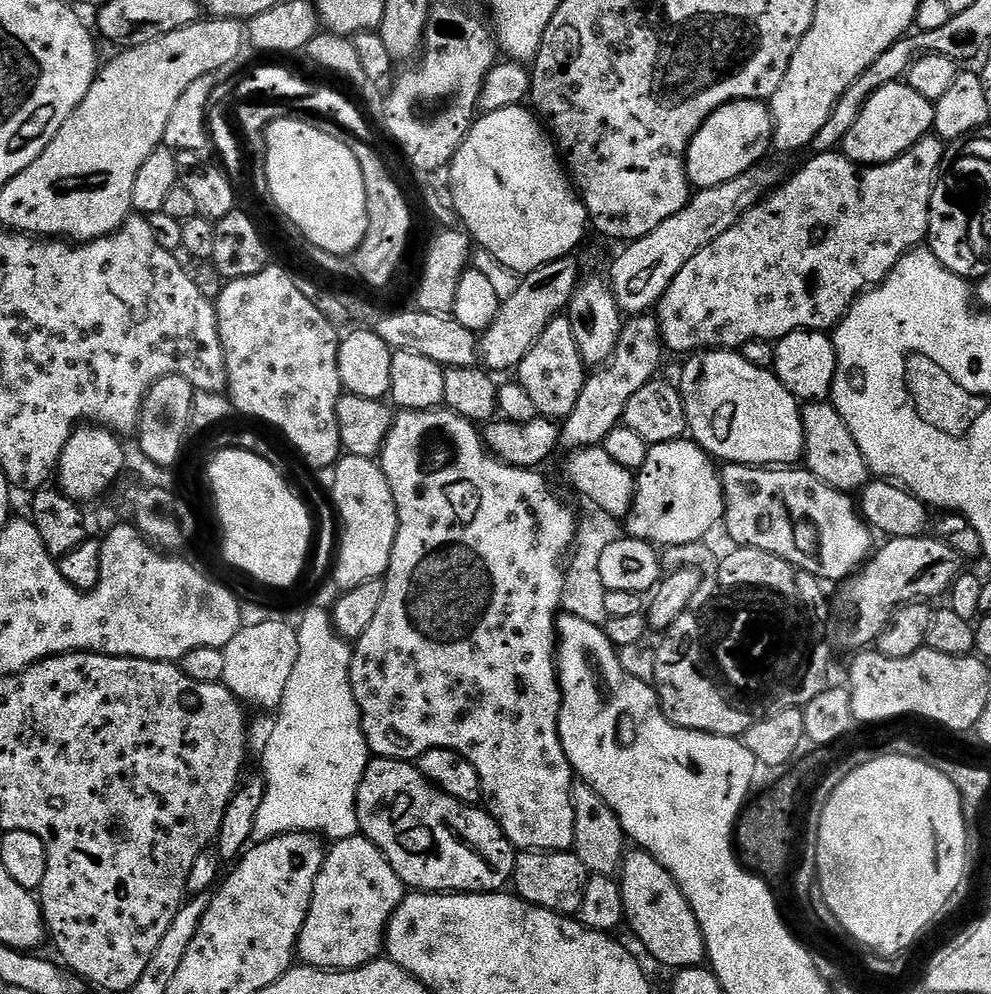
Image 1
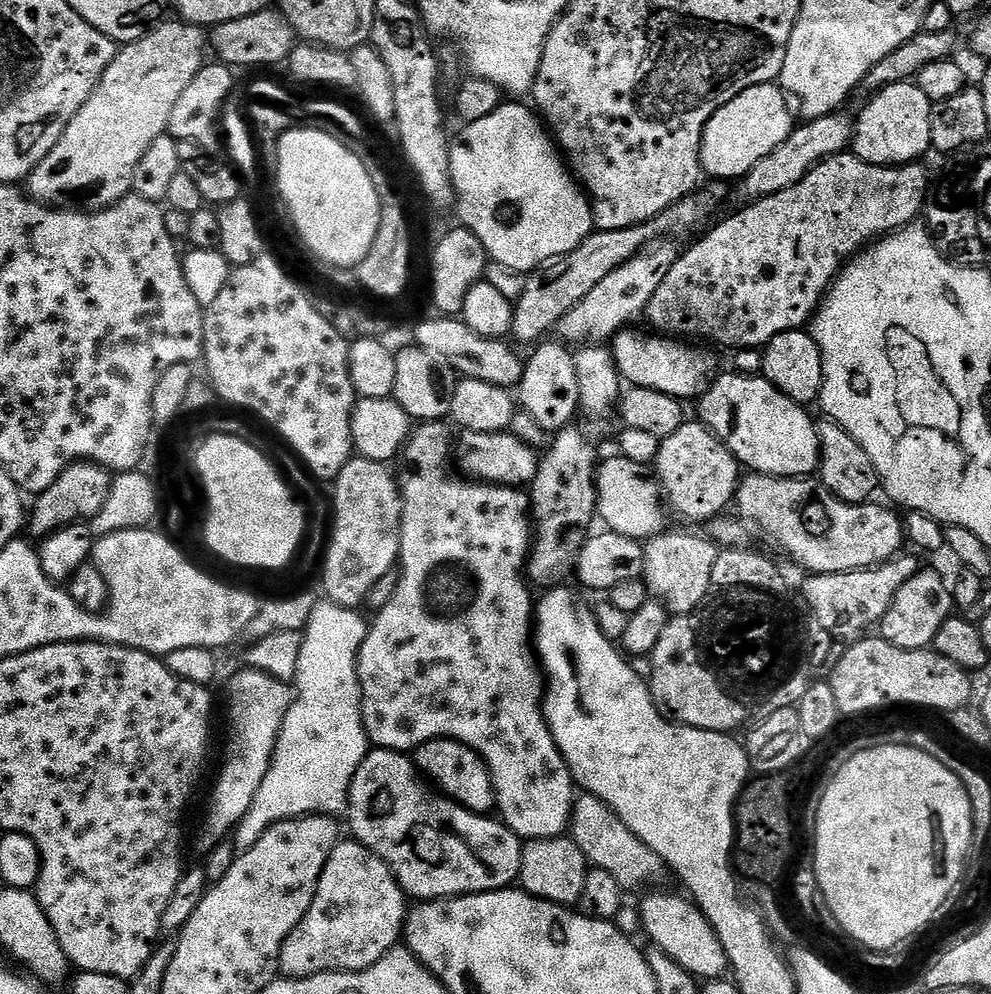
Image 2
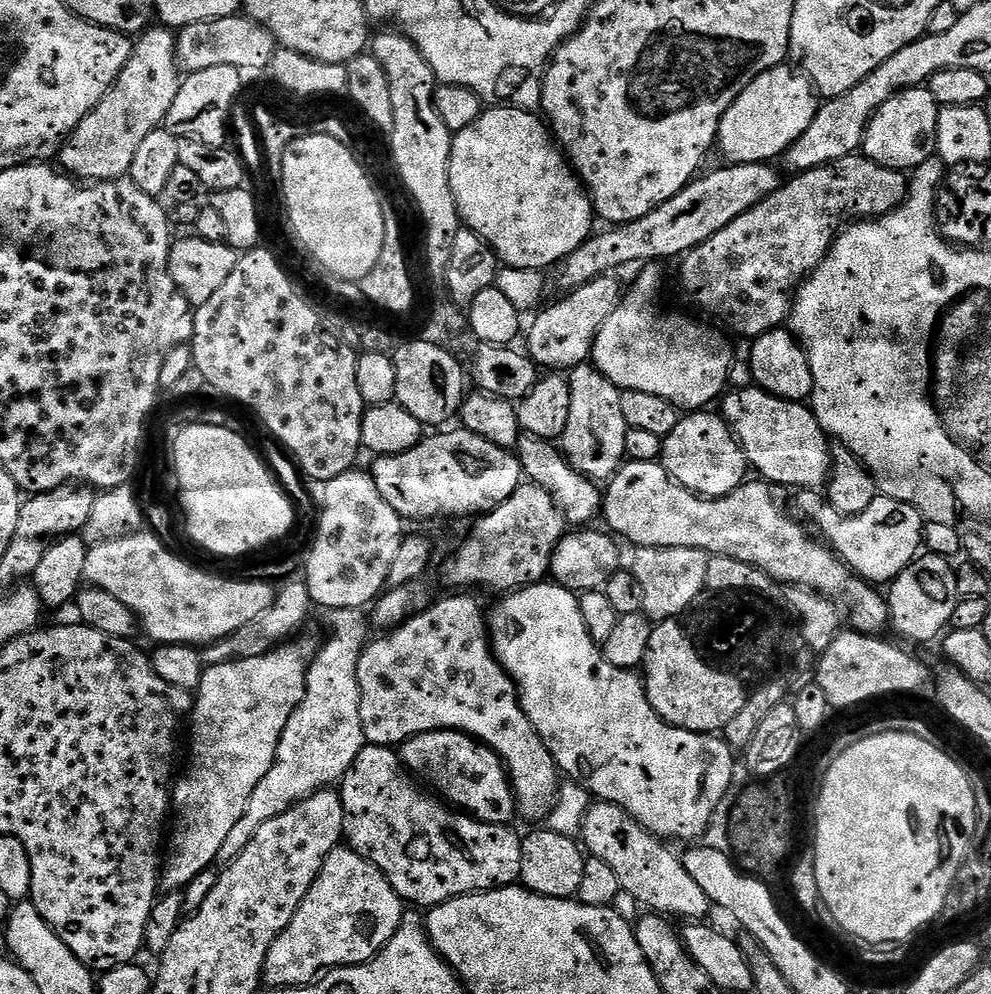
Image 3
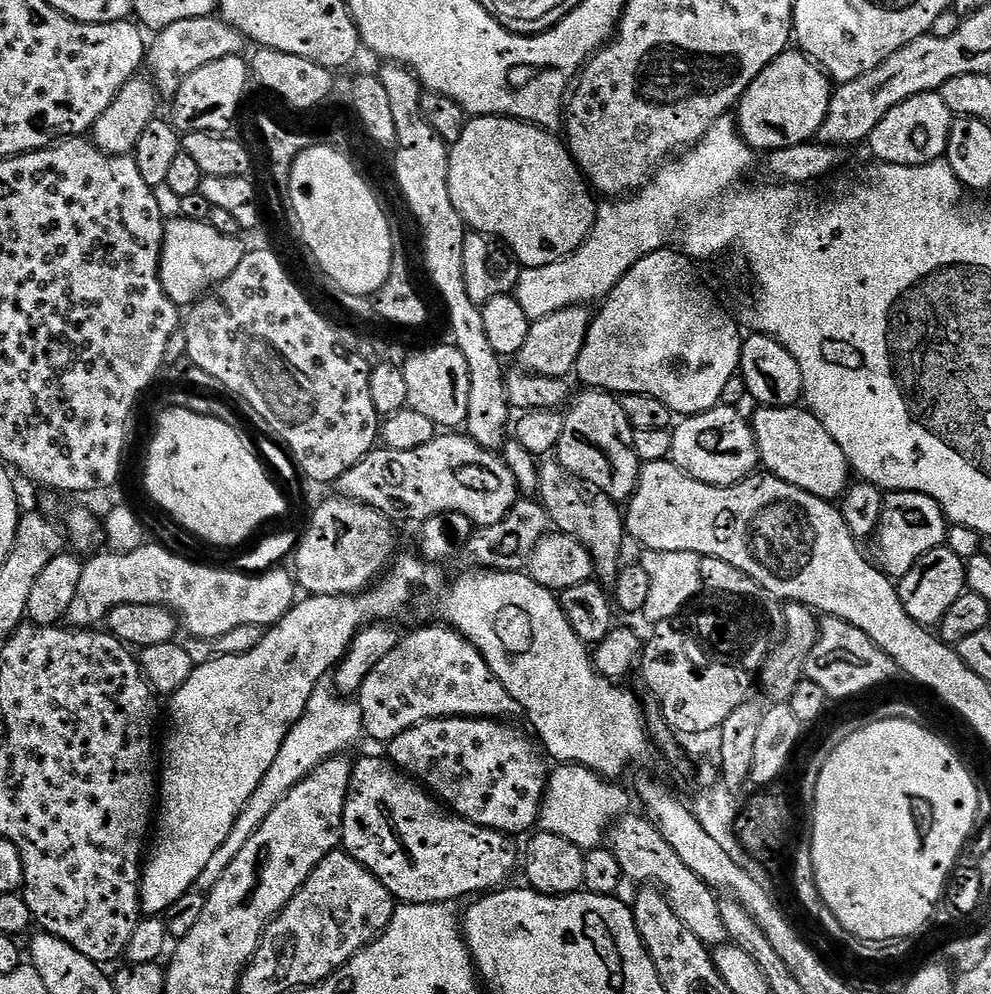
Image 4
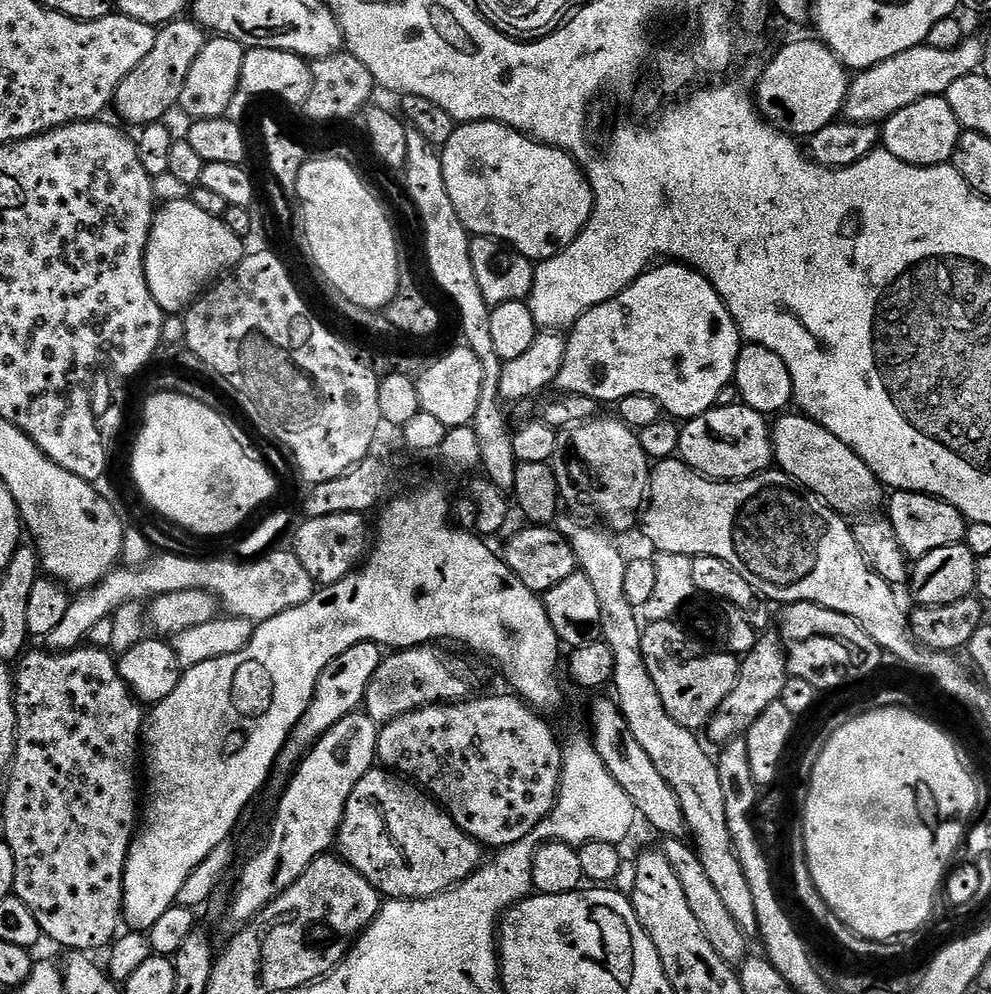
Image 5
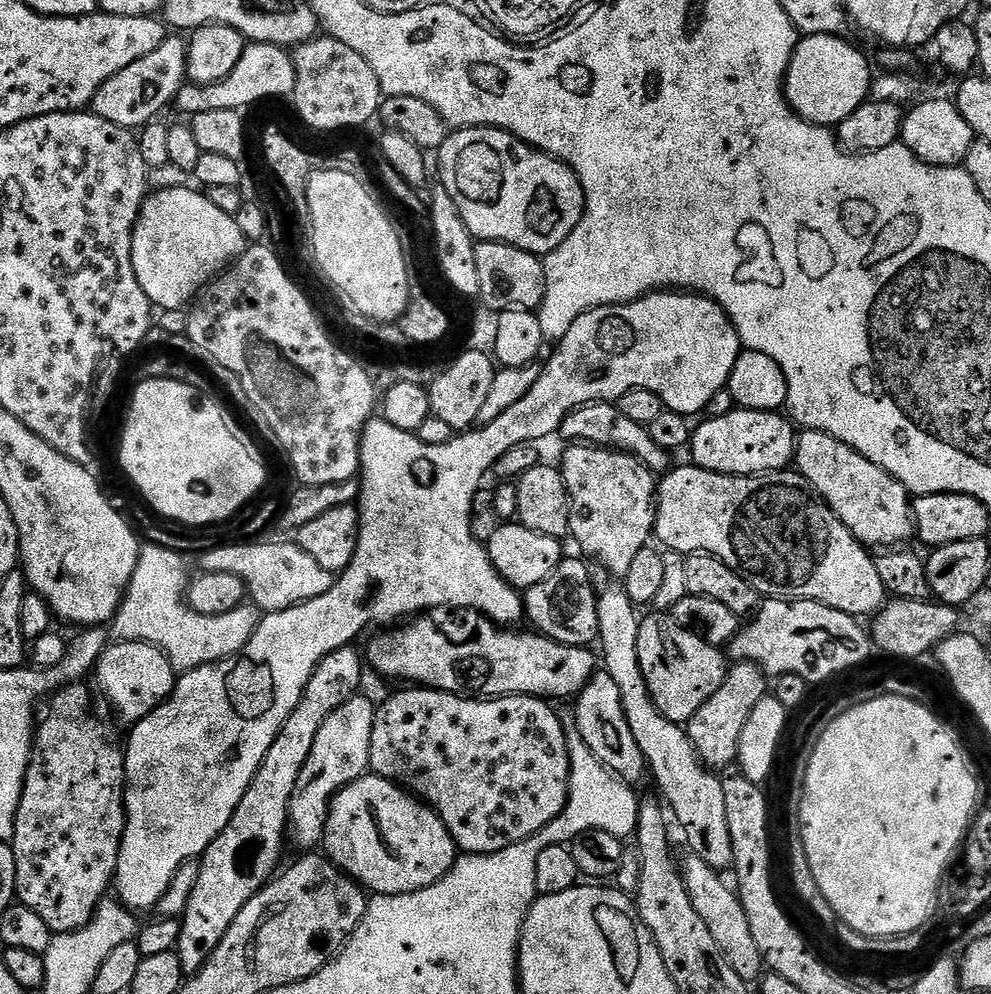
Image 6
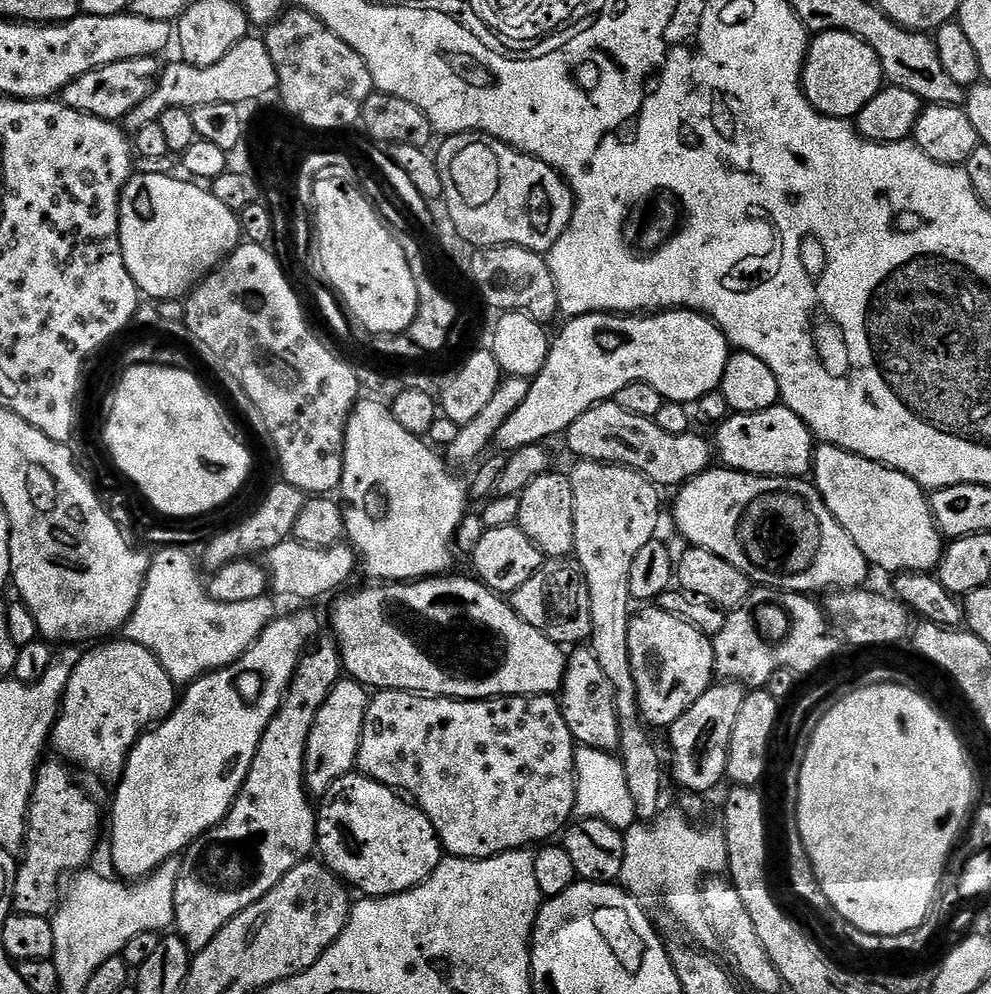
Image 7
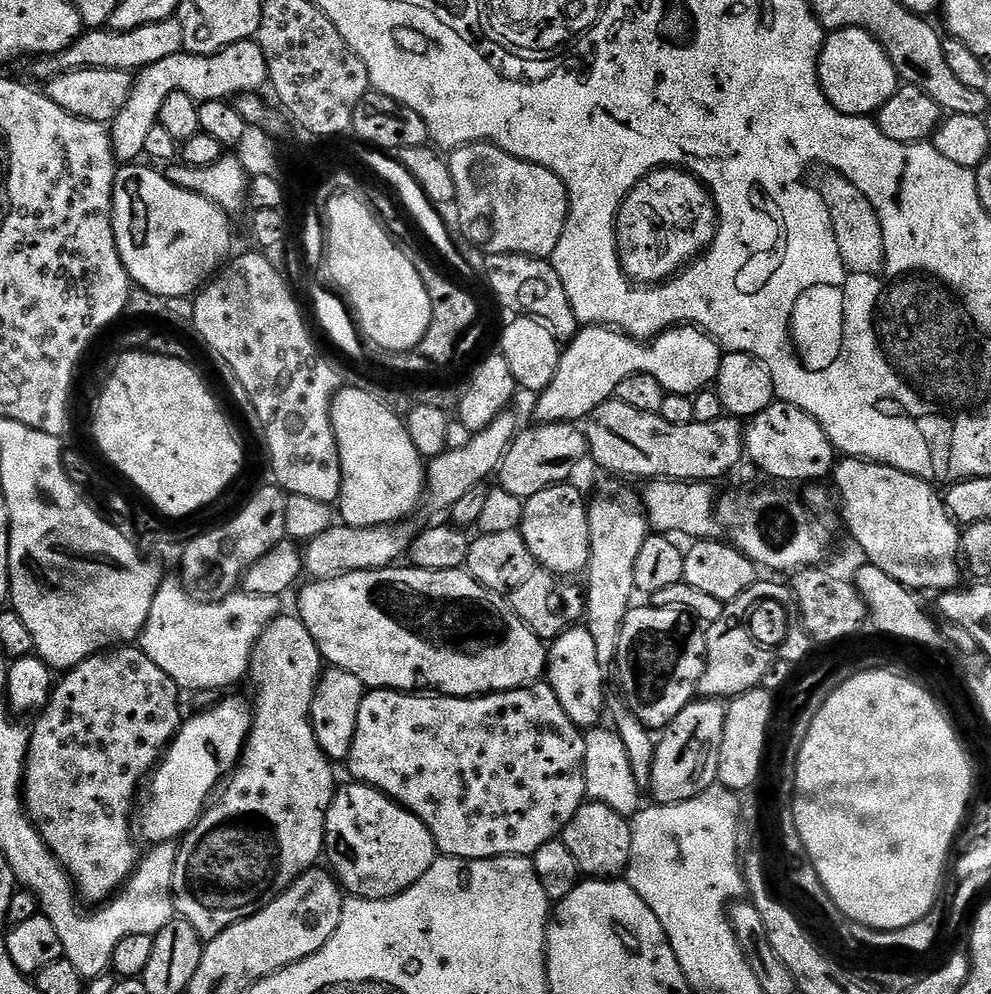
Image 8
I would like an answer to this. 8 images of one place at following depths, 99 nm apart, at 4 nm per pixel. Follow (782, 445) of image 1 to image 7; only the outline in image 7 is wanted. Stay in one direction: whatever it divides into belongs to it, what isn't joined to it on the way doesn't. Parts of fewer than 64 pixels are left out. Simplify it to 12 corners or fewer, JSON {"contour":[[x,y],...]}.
{"contour":[[815,449],[811,475],[869,565],[932,572],[946,540],[905,472]]}

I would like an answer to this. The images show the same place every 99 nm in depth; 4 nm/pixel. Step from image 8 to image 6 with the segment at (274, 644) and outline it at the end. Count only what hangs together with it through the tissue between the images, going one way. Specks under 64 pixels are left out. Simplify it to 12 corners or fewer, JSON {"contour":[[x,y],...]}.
{"contour":[[352,646],[316,667],[200,860],[175,953],[191,978],[277,875],[322,722],[361,691]]}

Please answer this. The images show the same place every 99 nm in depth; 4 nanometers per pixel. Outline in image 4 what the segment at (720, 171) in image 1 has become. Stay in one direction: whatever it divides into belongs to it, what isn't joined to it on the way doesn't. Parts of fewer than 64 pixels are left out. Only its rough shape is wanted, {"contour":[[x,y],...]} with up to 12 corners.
{"contour":[[799,50],[742,94],[738,132],[767,154],[807,144],[833,81]]}

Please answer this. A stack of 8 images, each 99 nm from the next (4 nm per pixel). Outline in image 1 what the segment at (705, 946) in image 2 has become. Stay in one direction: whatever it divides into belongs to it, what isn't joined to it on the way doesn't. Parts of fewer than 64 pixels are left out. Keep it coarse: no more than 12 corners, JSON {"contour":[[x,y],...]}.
{"contour":[[649,852],[618,873],[640,948],[671,970],[705,963],[690,902]]}

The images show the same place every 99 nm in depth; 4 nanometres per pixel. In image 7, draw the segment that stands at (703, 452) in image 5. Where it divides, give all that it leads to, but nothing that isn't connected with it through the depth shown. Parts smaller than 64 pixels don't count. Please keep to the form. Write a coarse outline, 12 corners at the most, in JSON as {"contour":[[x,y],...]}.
{"contour":[[794,410],[729,415],[719,463],[750,476],[811,473],[814,437]]}

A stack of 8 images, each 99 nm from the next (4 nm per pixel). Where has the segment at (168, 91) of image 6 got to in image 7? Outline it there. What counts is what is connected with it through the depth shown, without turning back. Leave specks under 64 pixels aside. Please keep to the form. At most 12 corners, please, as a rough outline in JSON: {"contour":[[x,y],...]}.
{"contour":[[155,56],[114,62],[74,81],[63,103],[124,122],[162,75]]}

